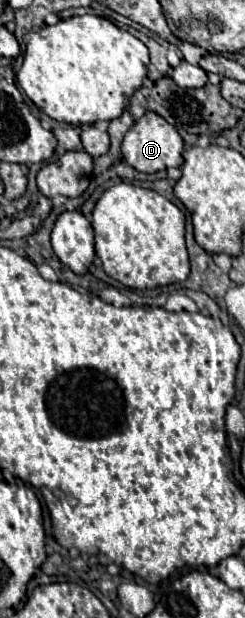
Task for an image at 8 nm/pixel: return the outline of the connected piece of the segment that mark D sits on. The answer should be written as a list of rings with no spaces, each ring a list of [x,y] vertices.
[[[146,111],[126,133],[124,143],[122,143],[122,159],[132,165],[134,169],[142,171],[142,173],[156,173],[156,171],[164,171],[168,167],[182,167],[184,157],[184,141],[180,137],[180,133],[158,113]]]

